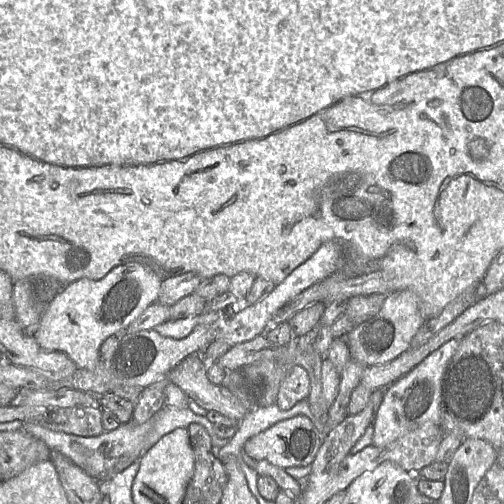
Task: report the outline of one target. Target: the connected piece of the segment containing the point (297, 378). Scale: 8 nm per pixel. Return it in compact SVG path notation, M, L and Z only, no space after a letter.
M295 365L280 385L276 404L281 410L287 411L299 401L307 399L309 393L310 379L308 373L303 367Z

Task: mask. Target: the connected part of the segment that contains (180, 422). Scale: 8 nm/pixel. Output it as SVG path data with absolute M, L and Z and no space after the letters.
M163 406L152 417L142 424L129 422L121 424L117 429L102 433L97 437L81 437L74 434L58 432L41 425L24 422L22 429L29 435L45 442L51 452L57 451L68 457L74 464L84 470L90 477L99 483L104 479L112 479L116 474L123 471L152 448L164 435L177 428L188 428L191 423L202 425L212 439L214 449L225 446L229 440L219 438L214 432L214 424L205 416L194 413L189 407L177 409Z

